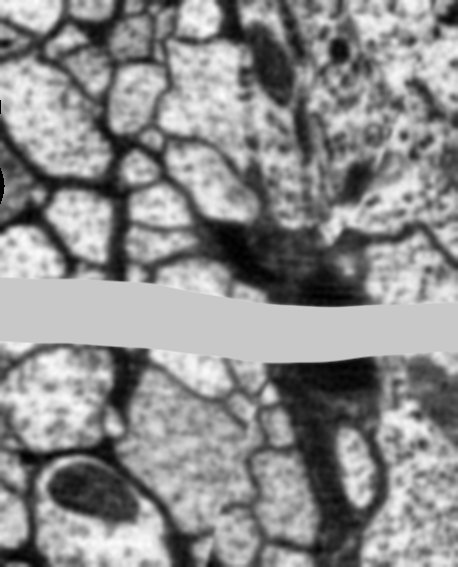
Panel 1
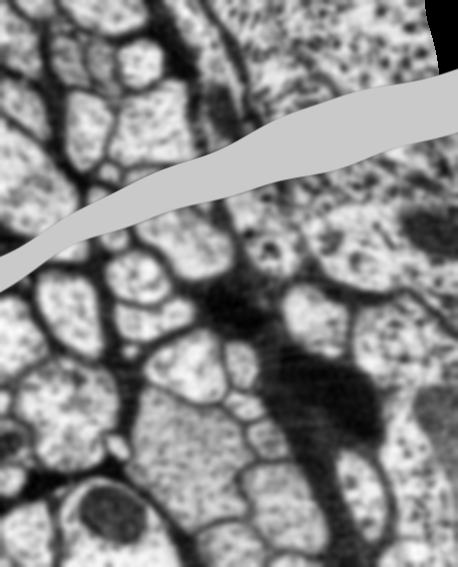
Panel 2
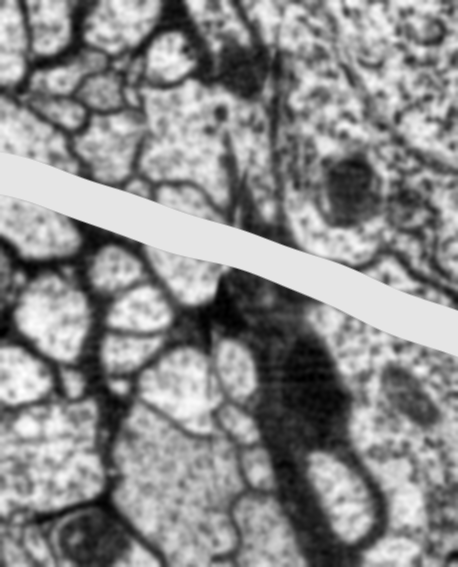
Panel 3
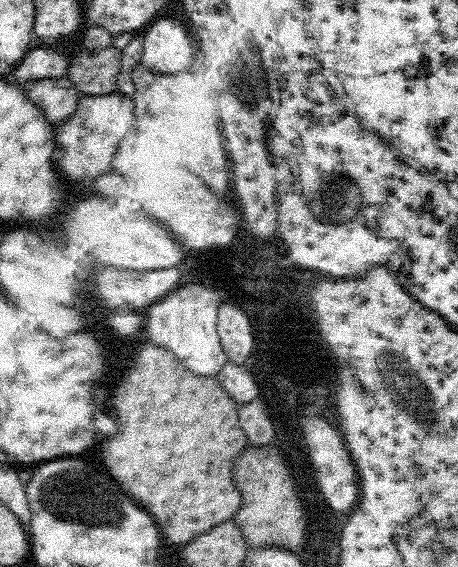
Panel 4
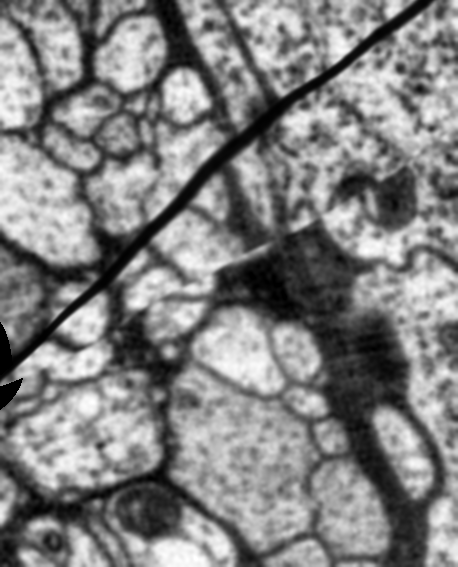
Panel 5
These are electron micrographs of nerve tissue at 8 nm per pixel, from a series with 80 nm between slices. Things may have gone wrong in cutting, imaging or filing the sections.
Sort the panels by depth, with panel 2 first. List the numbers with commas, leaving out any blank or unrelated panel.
2, 1, 4, 3, 5

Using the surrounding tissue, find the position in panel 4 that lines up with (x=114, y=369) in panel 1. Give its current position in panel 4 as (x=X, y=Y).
(x=110, y=354)

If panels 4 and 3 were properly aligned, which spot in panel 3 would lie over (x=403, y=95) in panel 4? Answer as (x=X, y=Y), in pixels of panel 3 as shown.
(x=413, y=90)

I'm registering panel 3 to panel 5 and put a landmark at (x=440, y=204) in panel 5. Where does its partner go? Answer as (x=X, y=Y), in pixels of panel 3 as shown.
(x=403, y=207)

